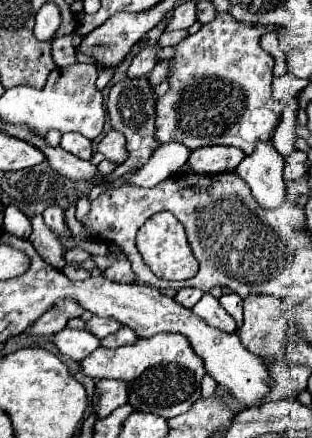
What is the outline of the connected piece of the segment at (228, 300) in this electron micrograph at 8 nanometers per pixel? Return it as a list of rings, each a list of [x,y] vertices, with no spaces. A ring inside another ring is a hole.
[[[224,293],[220,297],[220,305],[236,319],[236,323],[242,323],[242,297],[238,297],[236,293]]]

